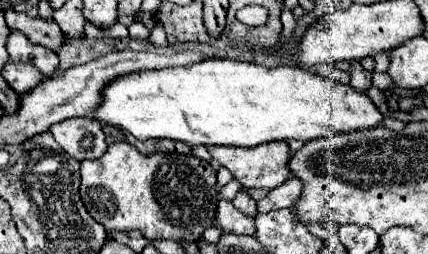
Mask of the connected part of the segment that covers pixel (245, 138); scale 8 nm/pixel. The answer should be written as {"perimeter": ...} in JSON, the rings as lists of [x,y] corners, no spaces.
{"perimeter":[[[204,59],[188,69],[156,69],[140,71],[118,77],[108,83],[102,93],[100,107],[92,113],[92,119],[124,129],[140,141],[148,139],[172,139],[188,145],[236,145],[256,147],[270,141],[300,139],[310,141],[316,137],[328,137],[334,133],[370,129],[382,123],[382,113],[370,101],[368,95],[354,91],[350,85],[328,81],[320,75],[298,67],[268,69],[254,63],[240,63],[234,59]]]}

